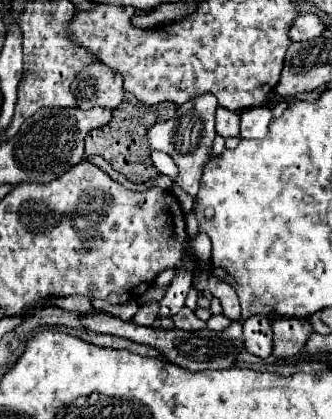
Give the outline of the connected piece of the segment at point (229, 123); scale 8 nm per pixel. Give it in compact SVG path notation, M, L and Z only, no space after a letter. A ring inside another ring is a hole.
M223 107L217 109L215 115L215 131L221 137L239 137L239 113L225 111Z

